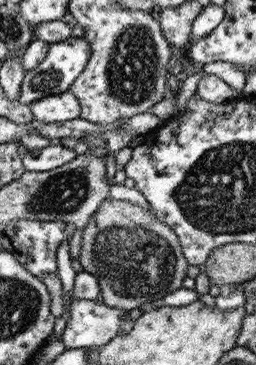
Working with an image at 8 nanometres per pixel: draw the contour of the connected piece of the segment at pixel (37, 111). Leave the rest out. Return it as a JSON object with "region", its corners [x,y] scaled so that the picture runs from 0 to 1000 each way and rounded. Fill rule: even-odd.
{"region":[[[262,249],[215,263],[184,263],[113,285],[129,326],[168,340],[230,340],[301,323],[313,290]]]}

